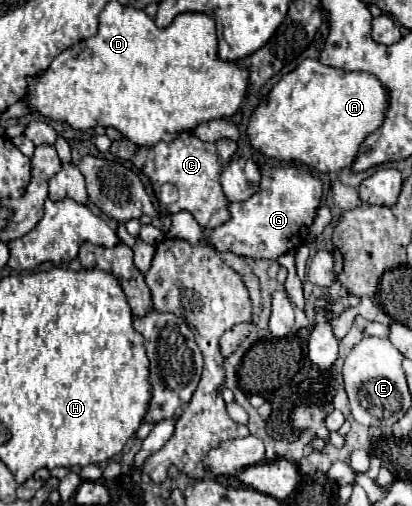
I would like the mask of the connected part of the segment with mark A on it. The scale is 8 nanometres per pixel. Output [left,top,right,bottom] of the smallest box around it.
[247,58,389,174]

